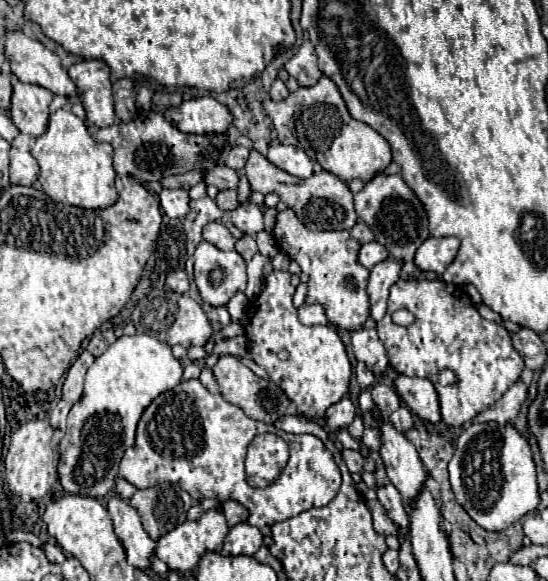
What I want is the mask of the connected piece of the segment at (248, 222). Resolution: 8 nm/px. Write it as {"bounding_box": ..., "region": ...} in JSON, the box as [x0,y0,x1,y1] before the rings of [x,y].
{"bounding_box":[230,202,264,234],"region":[[[244,202],[244,204],[240,204],[236,210],[230,212],[230,218],[232,218],[234,226],[236,226],[238,230],[242,230],[244,234],[256,234],[256,232],[264,230],[262,210],[260,210],[260,206],[256,206],[254,202]]]}

